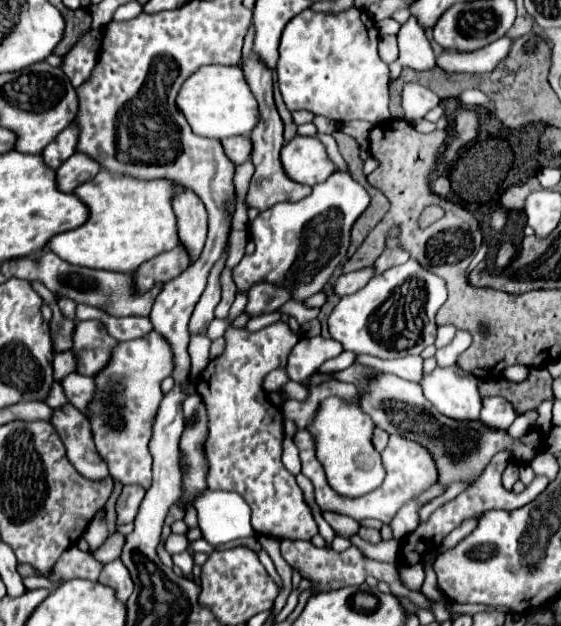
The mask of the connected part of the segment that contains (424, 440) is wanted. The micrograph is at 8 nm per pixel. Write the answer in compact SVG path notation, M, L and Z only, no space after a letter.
M378 374L364 390L362 394L362 410L372 416L378 428L386 430L388 434L400 434L406 436L424 448L428 448L430 456L436 462L438 468L438 482L448 488L452 482L464 482L474 484L478 476L484 472L486 464L498 454L498 452L510 452L512 458L520 464L530 464L538 454L540 446L544 452L544 436L540 442L540 432L530 430L520 438L512 438L508 430L498 428L486 428L482 420L450 420L448 416L442 416L422 394L422 388L418 382L404 380L394 374Z

